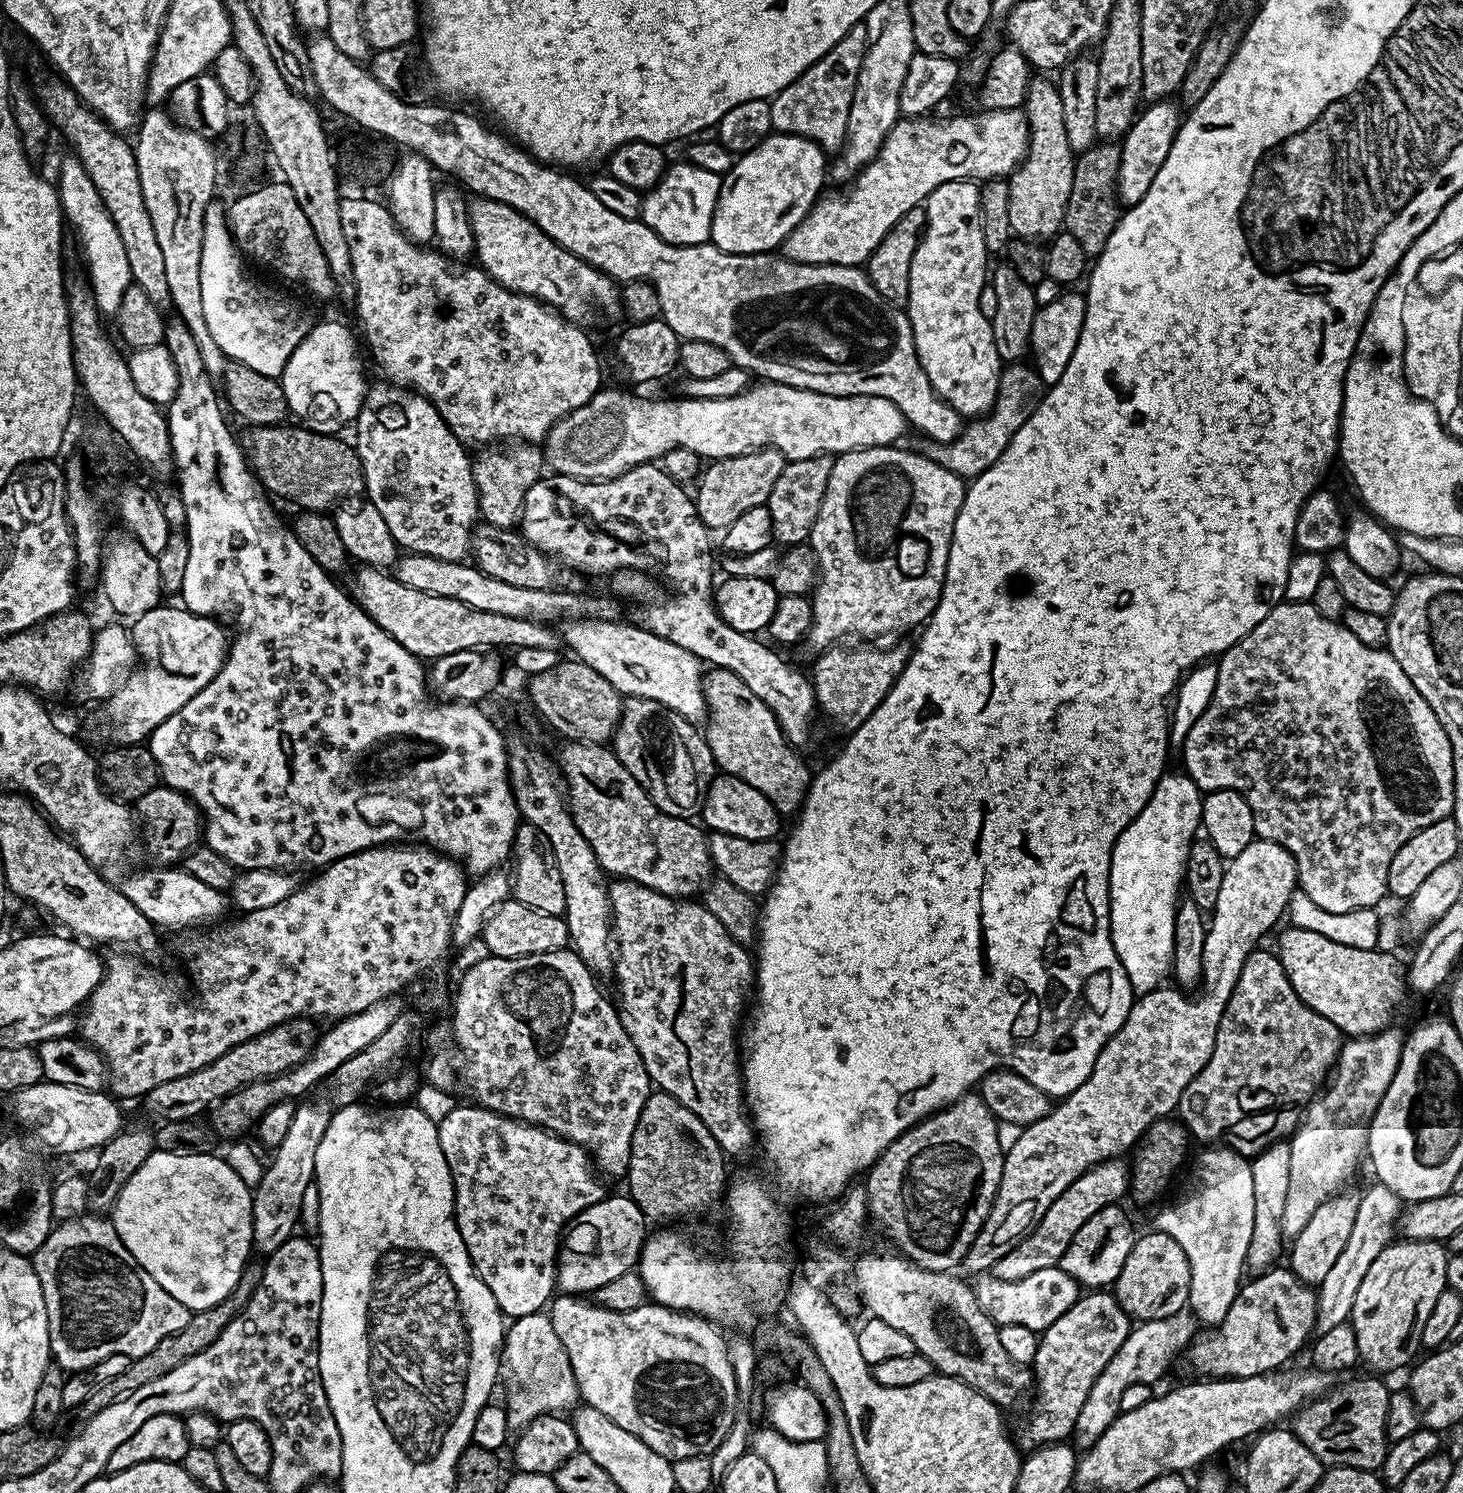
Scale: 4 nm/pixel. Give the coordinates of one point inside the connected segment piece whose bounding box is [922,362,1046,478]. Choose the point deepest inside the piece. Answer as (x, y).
(981, 442)

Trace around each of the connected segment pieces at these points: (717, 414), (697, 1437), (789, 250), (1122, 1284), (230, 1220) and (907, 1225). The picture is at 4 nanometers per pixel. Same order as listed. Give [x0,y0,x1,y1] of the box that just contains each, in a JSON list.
[[542,382,906,480],[550,1294,742,1461],[782,108,1028,268],[1114,1230,1190,1321],[110,1150,254,1313],[866,1094,1004,1272]]

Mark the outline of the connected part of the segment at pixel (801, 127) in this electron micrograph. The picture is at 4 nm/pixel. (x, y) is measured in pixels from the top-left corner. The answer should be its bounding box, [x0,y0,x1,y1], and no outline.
[770,22,868,153]

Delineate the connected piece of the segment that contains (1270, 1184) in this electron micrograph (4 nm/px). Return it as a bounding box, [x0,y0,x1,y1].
[1247,1140,1290,1274]

